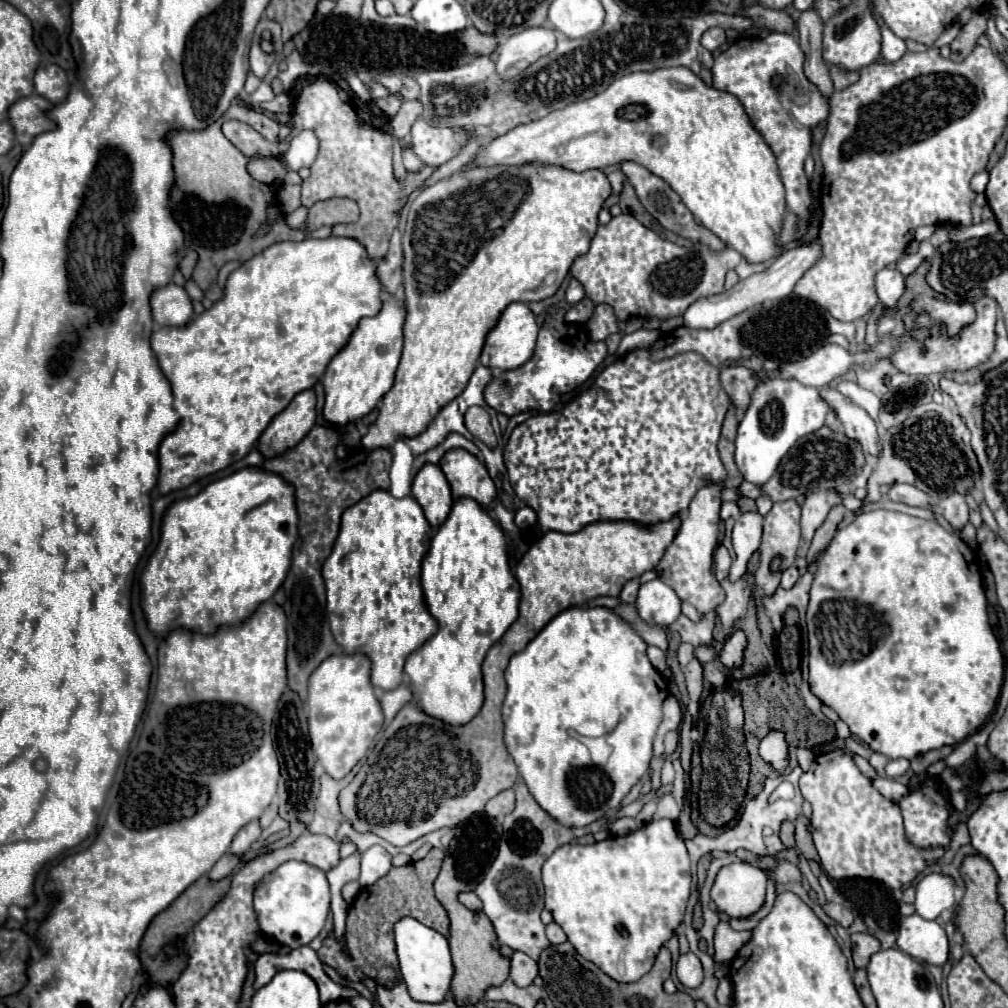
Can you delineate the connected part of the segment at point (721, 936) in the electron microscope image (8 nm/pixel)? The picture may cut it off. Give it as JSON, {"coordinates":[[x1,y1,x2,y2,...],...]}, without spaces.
{"coordinates":[[721,915,721,921,715,931,715,963,717,963,717,977,727,975,725,961,731,961,737,955,737,949,749,941,751,931,735,931,727,925,727,917]]}

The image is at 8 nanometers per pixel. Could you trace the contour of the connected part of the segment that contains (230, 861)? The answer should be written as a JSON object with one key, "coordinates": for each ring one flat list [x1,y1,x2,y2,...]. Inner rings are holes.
{"coordinates":[[225,853,225,855,215,863,215,867,211,869,209,877,211,877,211,879,221,879,221,877,229,875,229,873,233,871,233,867,239,863,241,857,243,857,241,853,239,853,239,855,235,855,235,853]]}

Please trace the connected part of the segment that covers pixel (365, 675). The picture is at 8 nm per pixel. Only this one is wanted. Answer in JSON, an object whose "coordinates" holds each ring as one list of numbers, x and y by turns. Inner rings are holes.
{"coordinates":[[365,655,327,657,309,677,309,737,315,759,333,779,343,779,365,757,369,743,383,727,381,705,369,681,371,661]]}

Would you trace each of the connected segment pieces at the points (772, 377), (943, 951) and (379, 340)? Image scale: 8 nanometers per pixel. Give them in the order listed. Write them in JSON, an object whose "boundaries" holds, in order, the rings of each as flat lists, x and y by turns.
{"boundaries":[[[763,371,761,377,763,377,763,381,757,385,757,389,751,395,751,405,739,421,739,431,737,431,737,439,735,439,735,463,737,463,739,471,743,473,745,481,751,481,755,485,763,485,775,473,779,461,797,443,797,439,821,429,823,419,829,411,829,405,819,395,819,389,805,387,795,379,783,381,777,377,777,371]],[[917,913,901,919,897,945,921,963,943,967,949,959,945,929,937,921,927,921]],[[385,301,383,309,375,317,363,317,349,343,333,357,325,375,325,403,323,419,335,427,345,427,365,415,369,415,383,395,391,389,395,369,403,351,403,321,405,309,399,309,395,301]]]}

